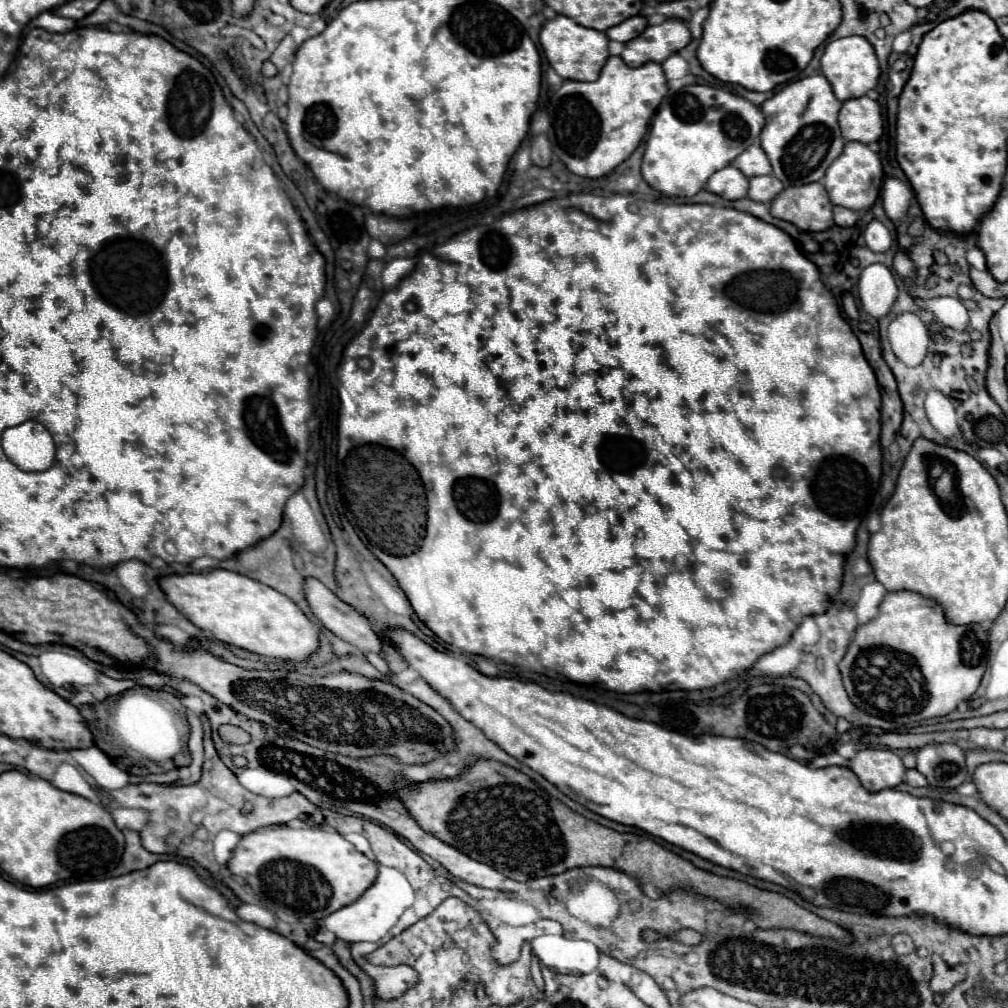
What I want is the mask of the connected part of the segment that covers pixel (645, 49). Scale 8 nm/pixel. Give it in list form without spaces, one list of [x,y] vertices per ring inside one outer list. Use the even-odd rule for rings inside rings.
[[[669,18],[659,26],[647,26],[641,38],[633,38],[633,42],[625,44],[621,58],[627,66],[641,66],[645,62],[663,62],[671,54],[679,52],[691,42],[691,32],[687,22]]]

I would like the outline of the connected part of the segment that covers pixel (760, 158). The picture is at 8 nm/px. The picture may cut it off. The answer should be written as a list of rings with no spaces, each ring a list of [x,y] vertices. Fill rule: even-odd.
[[[749,146],[749,150],[741,152],[741,154],[733,160],[733,166],[737,166],[747,178],[771,174],[769,158],[767,158],[767,154],[763,152],[761,146]]]

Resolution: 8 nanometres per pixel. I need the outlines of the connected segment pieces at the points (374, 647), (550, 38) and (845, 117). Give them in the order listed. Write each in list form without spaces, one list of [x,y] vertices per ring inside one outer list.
[[[305,578],[303,580],[303,594],[305,594],[305,600],[311,608],[311,612],[315,614],[315,618],[327,628],[331,630],[335,636],[343,638],[345,642],[357,646],[359,650],[369,650],[369,652],[377,652],[381,654],[381,636],[371,628],[369,620],[363,618],[357,610],[353,610],[349,604],[341,602],[327,586],[323,586],[317,578]]]
[[[561,14],[547,20],[541,26],[539,42],[543,46],[545,58],[549,60],[551,68],[565,80],[597,80],[603,64],[609,58],[609,48],[607,48],[609,38],[605,36],[605,32],[585,28],[573,22],[569,16],[561,16]]]
[[[859,96],[843,102],[839,110],[839,126],[845,140],[871,144],[883,134],[883,120],[879,102],[869,96]]]

